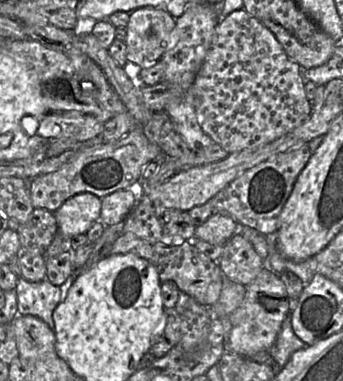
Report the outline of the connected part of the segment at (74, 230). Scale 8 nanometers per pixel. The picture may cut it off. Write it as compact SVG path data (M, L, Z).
M79 193L66 200L55 212L58 232L68 239L79 235L87 234L87 231L94 222L100 220L101 198L92 193Z

